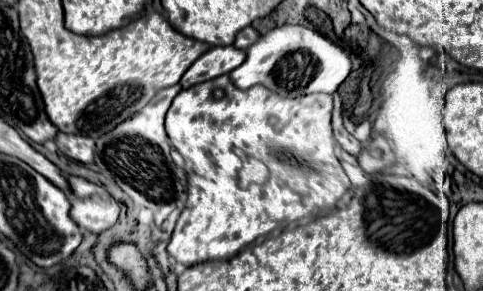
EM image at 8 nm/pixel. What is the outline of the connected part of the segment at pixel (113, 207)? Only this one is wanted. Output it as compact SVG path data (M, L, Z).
M66 175L66 181L68 201L72 205L70 217L78 227L92 233L102 233L116 223L120 205L104 187L74 175Z

